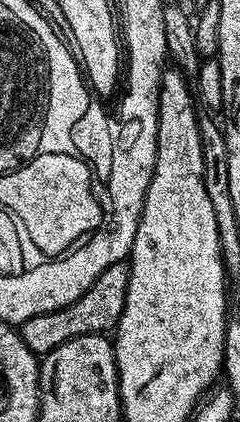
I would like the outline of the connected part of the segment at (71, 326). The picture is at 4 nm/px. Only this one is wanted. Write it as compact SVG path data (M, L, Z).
M127 260L114 263L106 267L106 271L102 271L102 275L98 275L98 279L94 279L92 286L74 303L26 319L18 326L18 332L26 347L30 347L30 351L34 351L37 355L43 355L54 351L54 347L62 347L62 343L75 337L91 333L111 334L116 324L120 322L120 316L126 307L126 291L131 274Z

